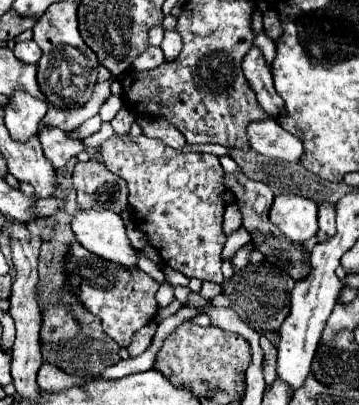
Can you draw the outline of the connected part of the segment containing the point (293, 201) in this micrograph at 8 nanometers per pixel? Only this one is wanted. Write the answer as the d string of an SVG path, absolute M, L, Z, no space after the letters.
M276 196L270 222L278 226L294 246L302 246L318 232L318 206L300 196Z

